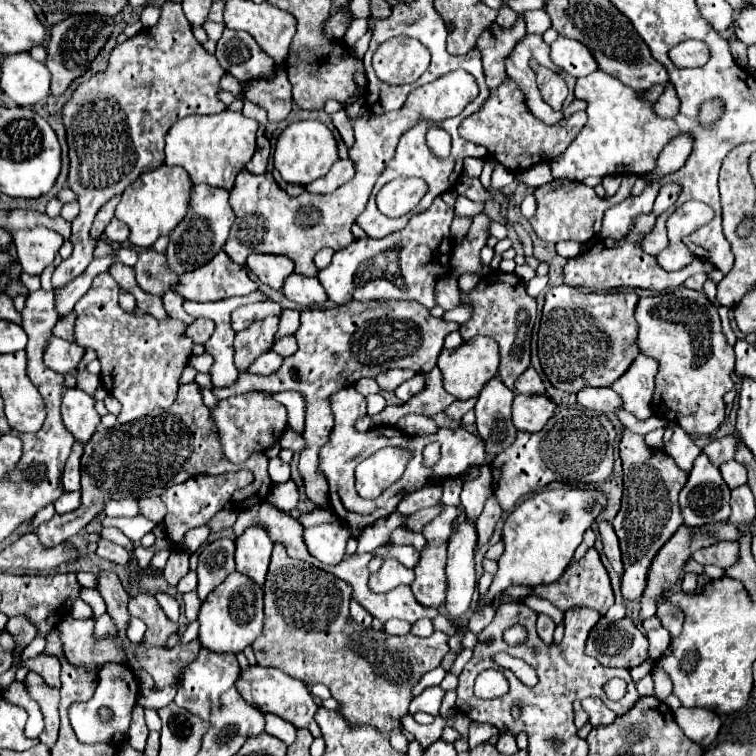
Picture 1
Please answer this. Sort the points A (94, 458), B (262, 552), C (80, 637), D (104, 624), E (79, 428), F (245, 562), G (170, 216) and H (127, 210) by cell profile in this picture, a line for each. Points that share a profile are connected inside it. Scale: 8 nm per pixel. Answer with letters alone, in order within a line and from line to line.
A
B F
C
D
E
G H

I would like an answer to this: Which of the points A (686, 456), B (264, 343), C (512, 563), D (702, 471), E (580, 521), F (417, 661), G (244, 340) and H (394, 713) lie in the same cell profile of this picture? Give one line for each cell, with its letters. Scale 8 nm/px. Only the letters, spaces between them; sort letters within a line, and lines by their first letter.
A
B G
C E
D
F H

